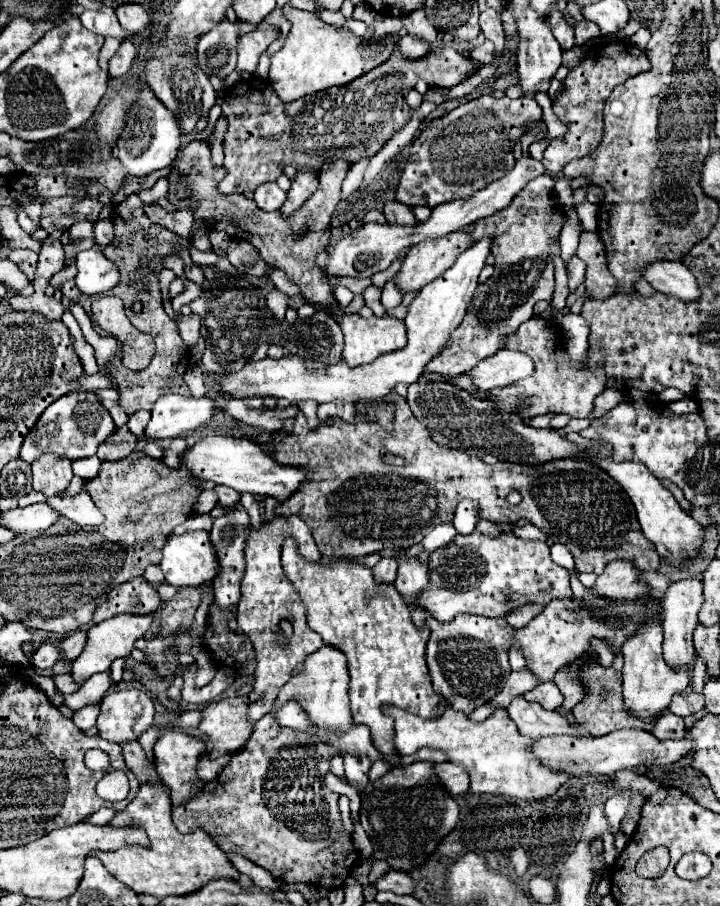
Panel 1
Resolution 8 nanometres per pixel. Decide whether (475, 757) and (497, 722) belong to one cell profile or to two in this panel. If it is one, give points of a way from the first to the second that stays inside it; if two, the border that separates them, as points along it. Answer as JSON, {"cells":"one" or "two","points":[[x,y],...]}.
{"cells":"one","points":[[479,753]]}

